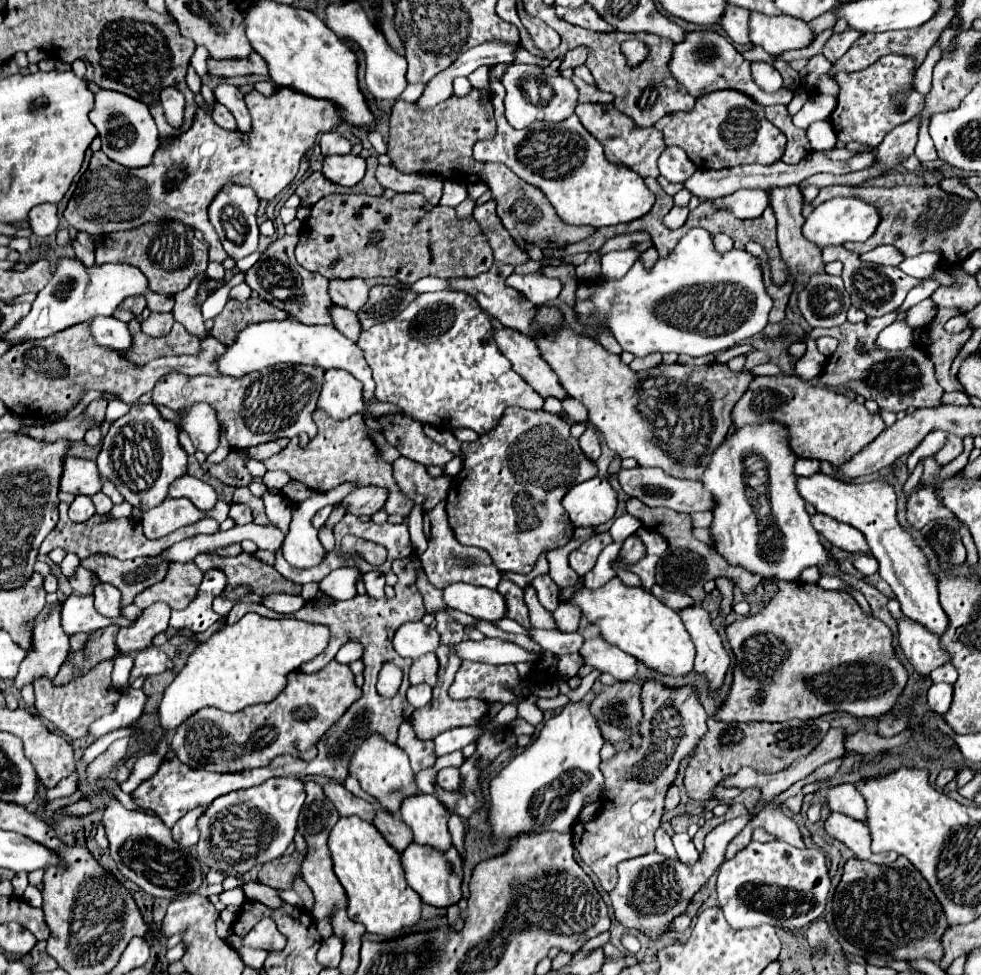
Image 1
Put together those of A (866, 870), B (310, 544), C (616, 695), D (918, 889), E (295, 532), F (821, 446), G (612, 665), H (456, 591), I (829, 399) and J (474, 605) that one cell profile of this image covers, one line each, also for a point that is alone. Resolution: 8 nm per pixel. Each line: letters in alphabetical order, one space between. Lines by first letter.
A D
B E
C
F I
G
H J

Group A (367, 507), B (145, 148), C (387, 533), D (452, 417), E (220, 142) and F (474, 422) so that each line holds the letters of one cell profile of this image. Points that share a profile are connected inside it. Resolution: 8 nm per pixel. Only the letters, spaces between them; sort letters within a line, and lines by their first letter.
A
B
C
D F
E

